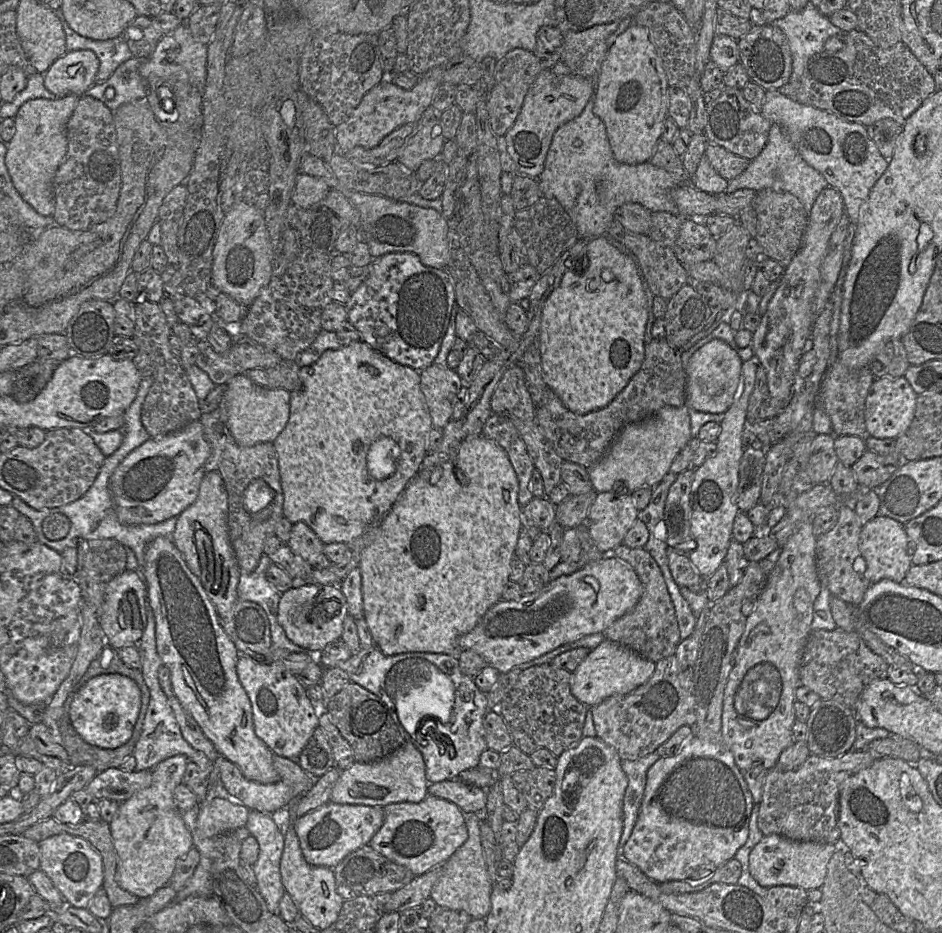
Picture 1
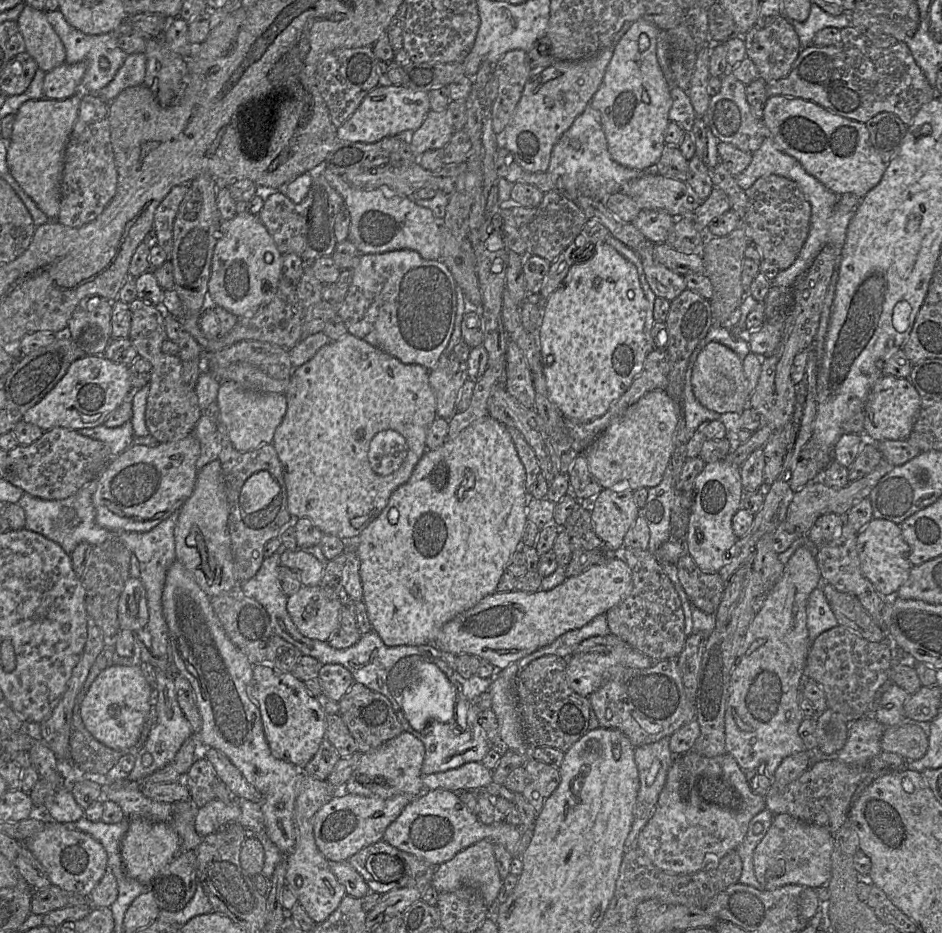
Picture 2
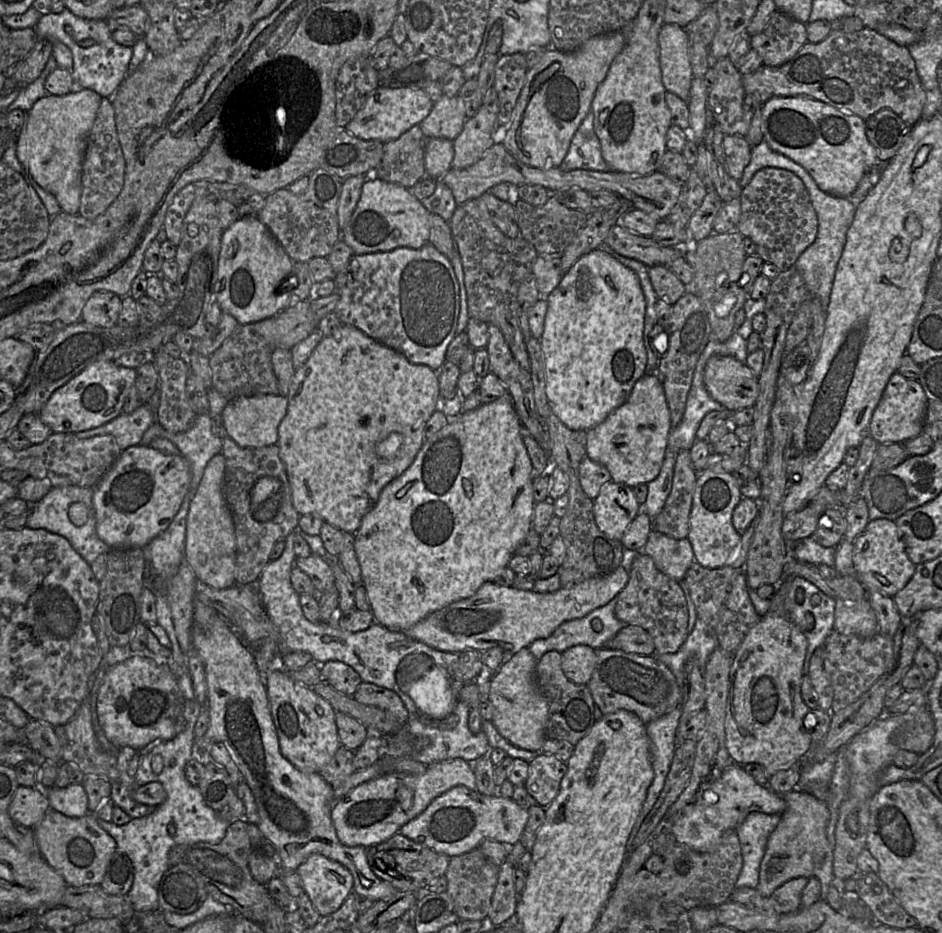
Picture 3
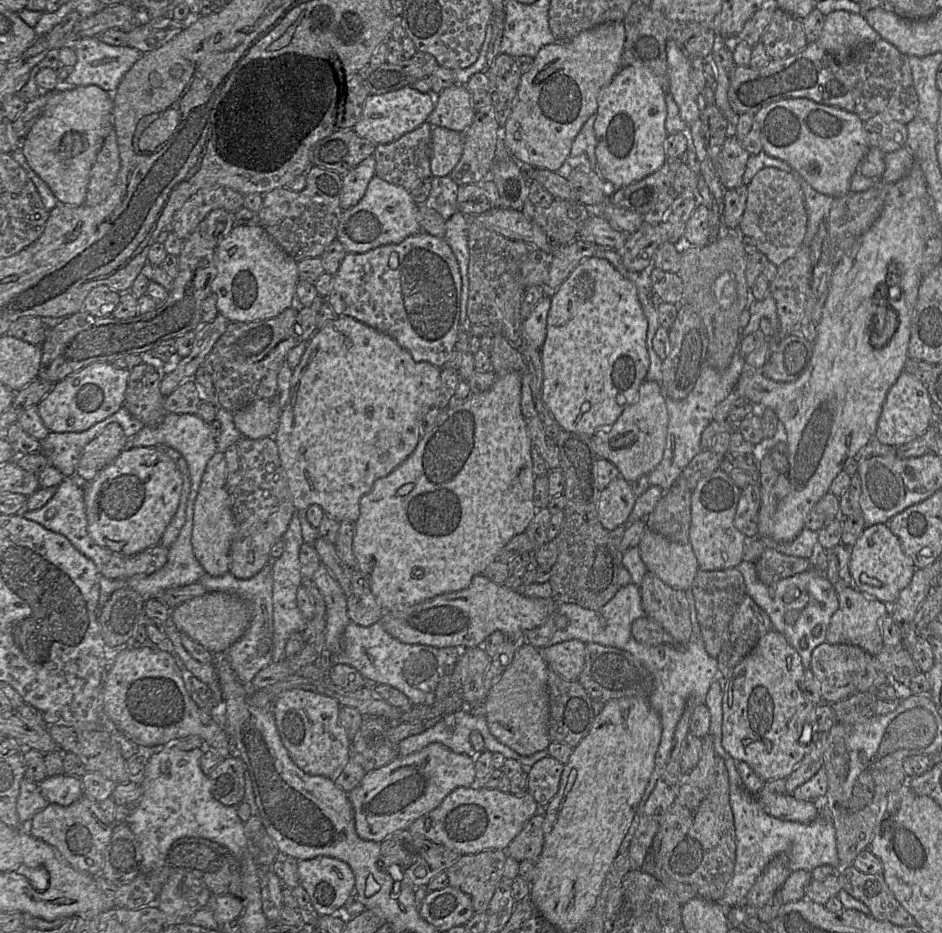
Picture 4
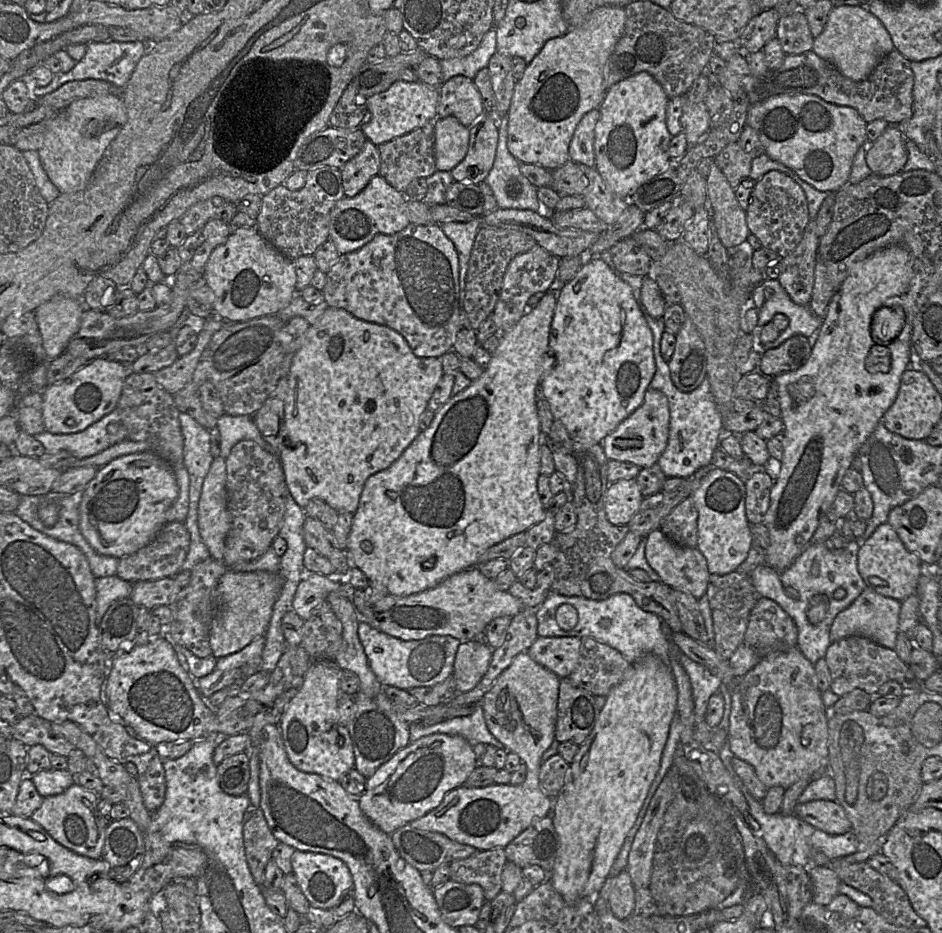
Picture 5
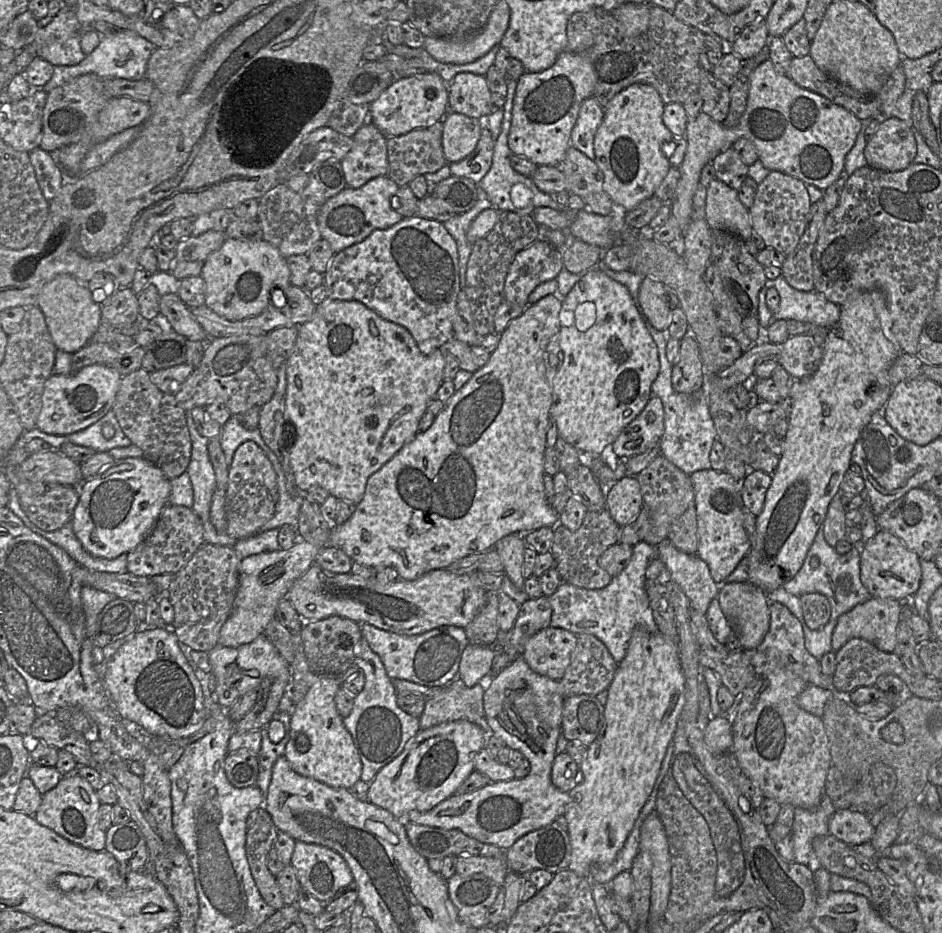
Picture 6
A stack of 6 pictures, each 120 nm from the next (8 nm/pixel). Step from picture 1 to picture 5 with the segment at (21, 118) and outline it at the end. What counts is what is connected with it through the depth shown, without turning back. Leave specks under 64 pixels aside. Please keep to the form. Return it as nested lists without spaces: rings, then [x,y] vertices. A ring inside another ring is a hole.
[[[119,94],[79,99],[59,110],[46,129],[44,141],[38,153],[43,169],[60,193],[75,193],[86,188],[107,148],[116,138],[126,121],[126,107]]]

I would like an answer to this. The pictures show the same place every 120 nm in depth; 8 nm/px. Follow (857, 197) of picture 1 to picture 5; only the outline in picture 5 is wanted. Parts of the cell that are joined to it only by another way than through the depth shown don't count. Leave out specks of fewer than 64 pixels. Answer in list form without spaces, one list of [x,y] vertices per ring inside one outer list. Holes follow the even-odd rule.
[[[780,94],[750,105],[746,124],[758,133],[770,159],[787,166],[799,178],[824,192],[837,192],[848,182],[855,154],[867,141],[866,122],[856,109],[829,103],[811,94]]]

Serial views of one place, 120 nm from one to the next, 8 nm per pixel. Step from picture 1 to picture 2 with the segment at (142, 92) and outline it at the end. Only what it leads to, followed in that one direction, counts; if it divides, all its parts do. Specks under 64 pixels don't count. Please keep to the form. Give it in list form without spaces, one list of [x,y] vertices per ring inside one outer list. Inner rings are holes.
[[[143,53],[129,54],[113,80],[97,94],[110,103],[125,88],[142,85],[146,74],[146,56]]]

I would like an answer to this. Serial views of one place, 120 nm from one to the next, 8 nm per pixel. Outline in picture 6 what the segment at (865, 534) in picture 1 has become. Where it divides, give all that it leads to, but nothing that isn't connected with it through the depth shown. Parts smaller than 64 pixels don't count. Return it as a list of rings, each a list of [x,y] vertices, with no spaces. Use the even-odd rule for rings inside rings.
[[[880,529],[863,544],[860,553],[860,579],[872,597],[909,601],[921,581],[921,564],[918,555],[889,531]]]

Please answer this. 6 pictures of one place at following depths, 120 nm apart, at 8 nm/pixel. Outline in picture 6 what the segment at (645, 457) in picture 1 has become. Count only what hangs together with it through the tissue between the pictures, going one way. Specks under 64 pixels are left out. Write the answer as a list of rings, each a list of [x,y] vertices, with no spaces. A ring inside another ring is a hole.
[[[651,395],[643,411],[612,443],[612,449],[619,459],[628,459],[659,446],[663,434],[664,407],[660,398]]]

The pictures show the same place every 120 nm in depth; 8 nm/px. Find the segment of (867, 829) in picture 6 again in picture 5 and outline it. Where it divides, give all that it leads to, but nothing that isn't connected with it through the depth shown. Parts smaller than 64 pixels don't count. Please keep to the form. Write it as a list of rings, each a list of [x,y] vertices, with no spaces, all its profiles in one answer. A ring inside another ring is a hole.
[[[835,801],[798,803],[793,814],[815,829],[830,835],[845,834],[852,829],[844,808]]]

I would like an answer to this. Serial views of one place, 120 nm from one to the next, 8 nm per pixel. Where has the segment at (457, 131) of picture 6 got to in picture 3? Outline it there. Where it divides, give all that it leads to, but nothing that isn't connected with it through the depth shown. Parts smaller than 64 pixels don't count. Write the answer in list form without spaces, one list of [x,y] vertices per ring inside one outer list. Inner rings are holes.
[[[429,138],[426,141],[424,150],[426,176],[441,180],[443,175],[452,169],[453,140]]]

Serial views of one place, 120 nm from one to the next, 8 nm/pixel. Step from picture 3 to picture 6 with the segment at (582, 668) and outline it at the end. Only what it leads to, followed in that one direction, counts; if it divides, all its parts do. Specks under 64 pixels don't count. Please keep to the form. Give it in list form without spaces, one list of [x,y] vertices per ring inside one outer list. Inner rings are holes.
[[[549,626],[529,638],[521,656],[537,674],[559,681],[571,662],[576,644],[577,635]]]

